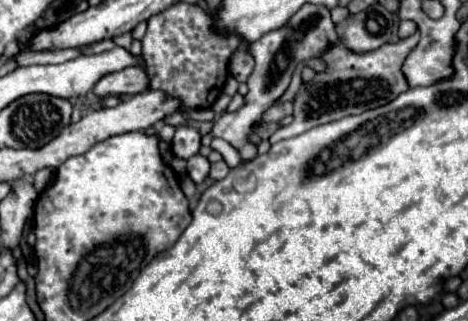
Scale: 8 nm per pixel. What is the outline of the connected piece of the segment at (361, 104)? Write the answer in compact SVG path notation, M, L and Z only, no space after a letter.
M419 32L409 36L407 40L399 40L395 44L383 44L381 48L365 54L351 52L341 42L331 46L323 60L327 68L323 72L315 72L311 82L301 82L295 98L293 98L293 122L271 136L271 144L303 134L319 124L341 120L343 116L361 114L371 108L385 106L385 102L395 100L399 94L409 90L409 82L401 70L401 56L409 54L419 40Z

